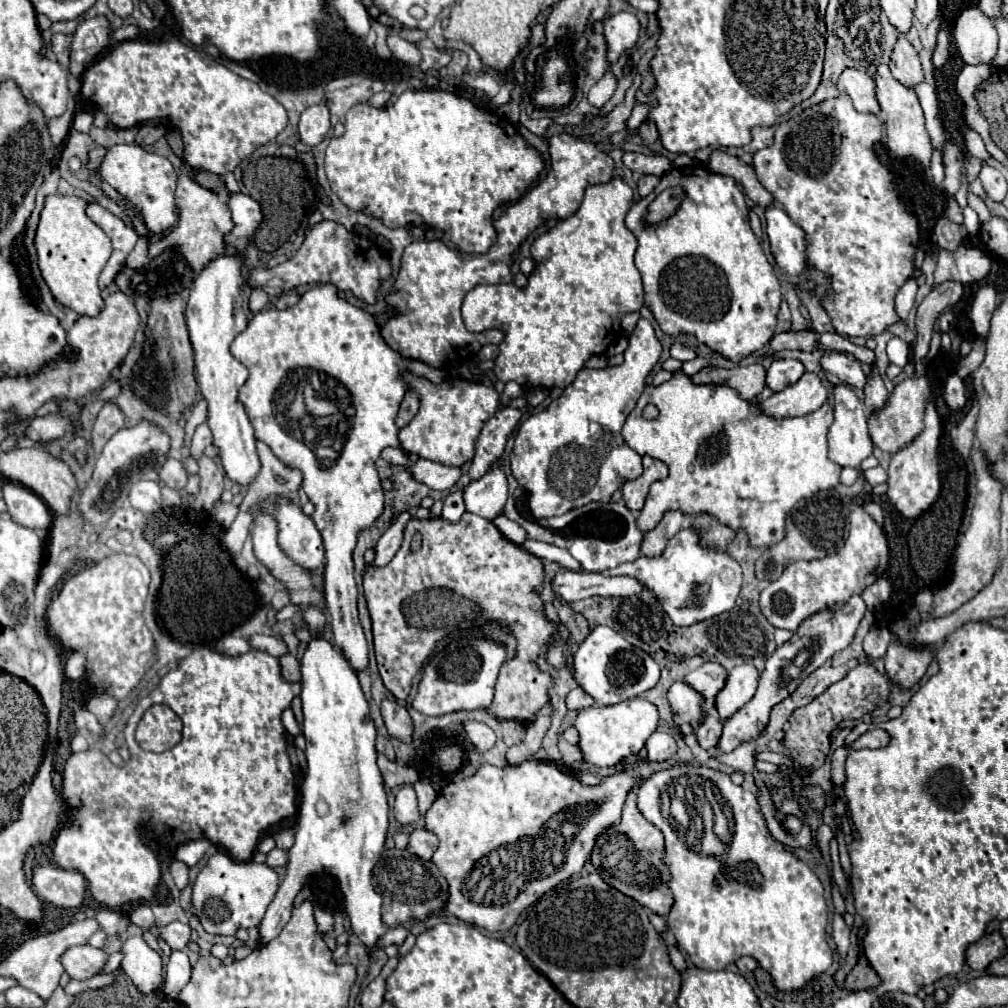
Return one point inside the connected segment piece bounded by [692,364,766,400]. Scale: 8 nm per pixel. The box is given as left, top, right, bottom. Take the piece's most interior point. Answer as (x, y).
(750, 381)

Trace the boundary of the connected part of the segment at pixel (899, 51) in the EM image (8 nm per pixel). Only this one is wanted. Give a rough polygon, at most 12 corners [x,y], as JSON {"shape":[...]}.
{"shape":[[904,34],[892,50],[890,70],[910,88],[924,80],[920,58]]}

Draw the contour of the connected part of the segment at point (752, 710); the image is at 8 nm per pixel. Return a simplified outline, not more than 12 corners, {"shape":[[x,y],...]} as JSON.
{"shape":[[854,594],[800,624],[766,660],[756,694],[724,722],[720,752],[766,728],[774,704],[852,644]]}

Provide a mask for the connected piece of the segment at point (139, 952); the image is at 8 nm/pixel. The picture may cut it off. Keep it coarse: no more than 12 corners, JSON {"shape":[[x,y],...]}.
{"shape":[[124,940],[120,968],[140,992],[164,988],[160,955]]}

